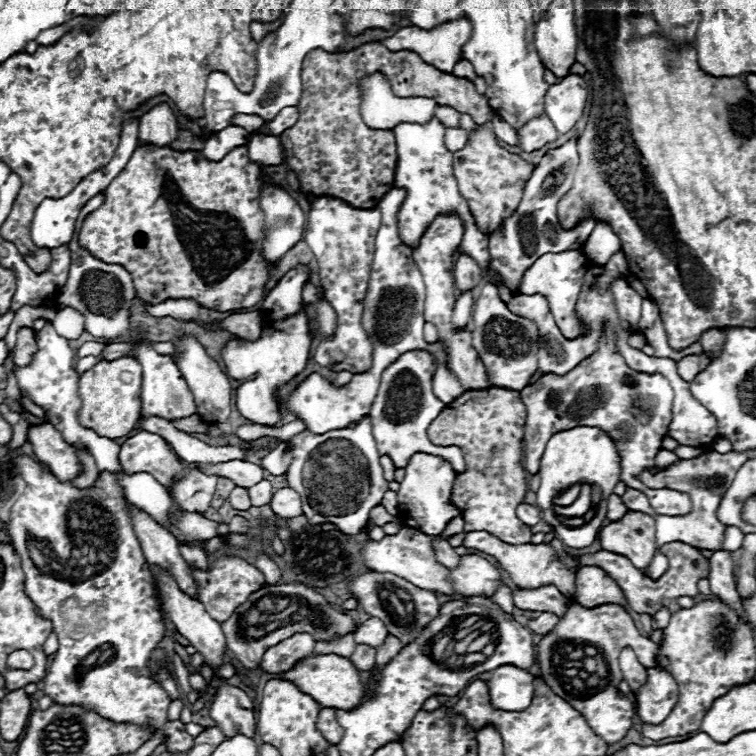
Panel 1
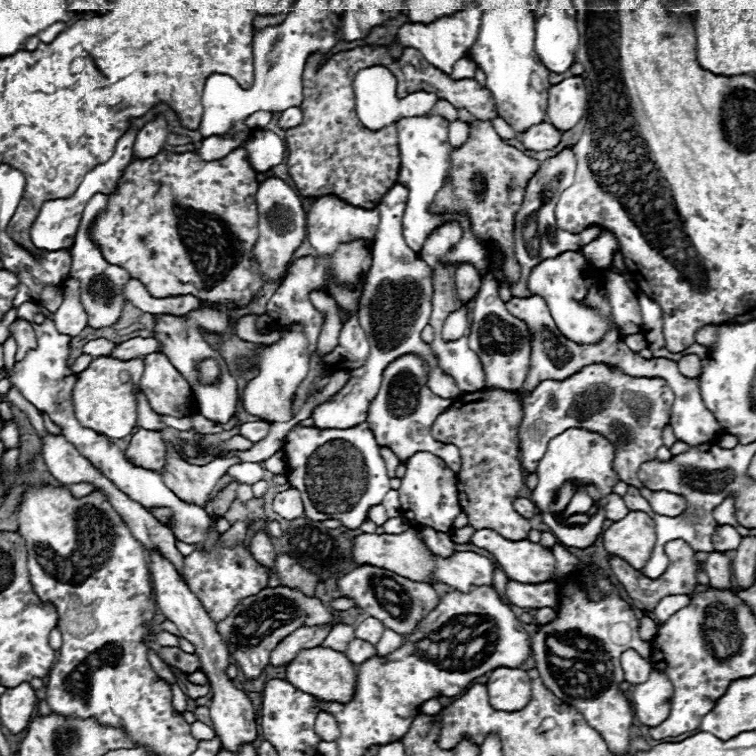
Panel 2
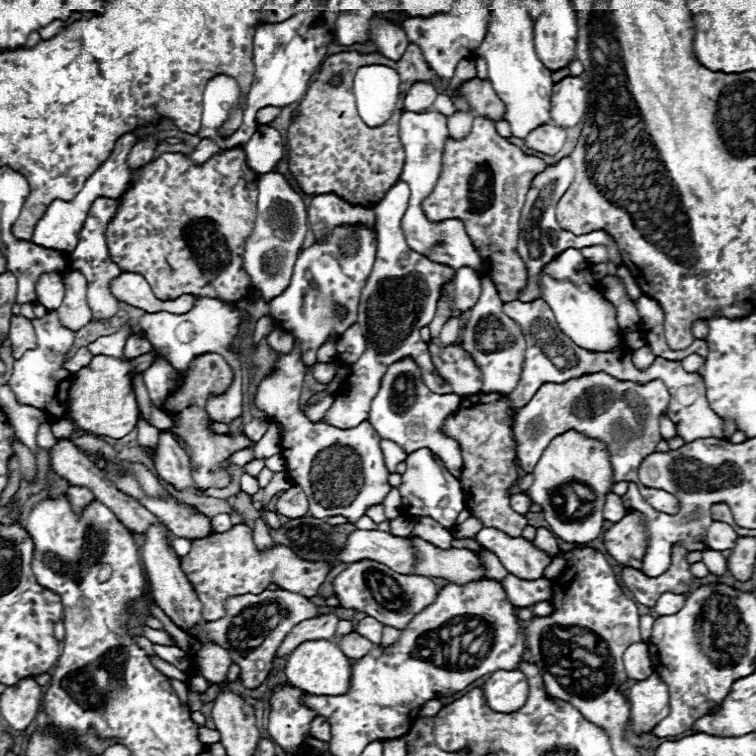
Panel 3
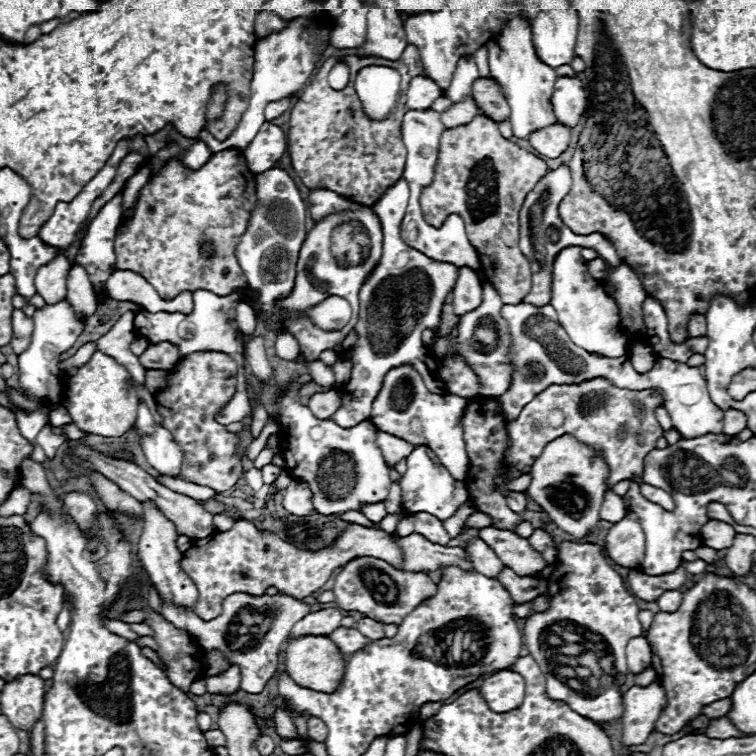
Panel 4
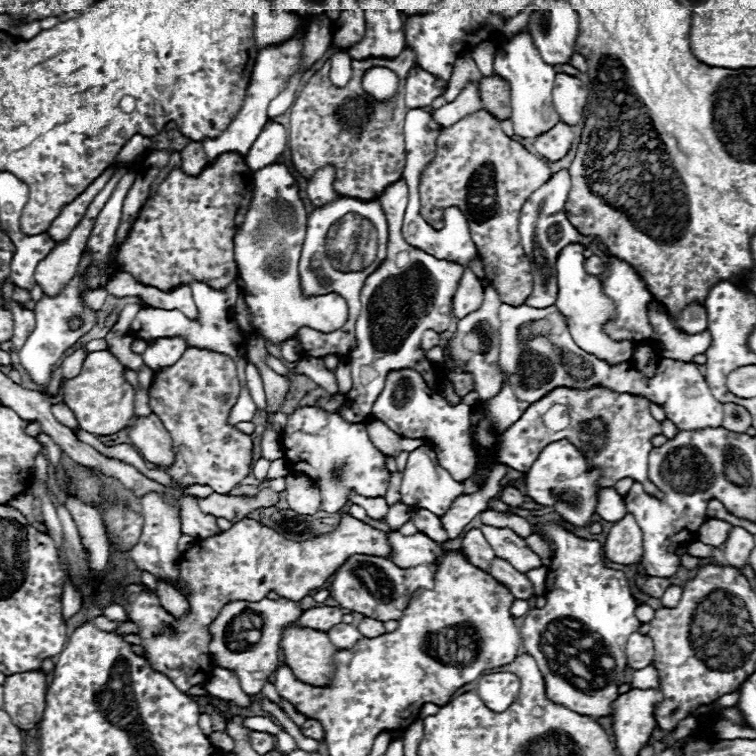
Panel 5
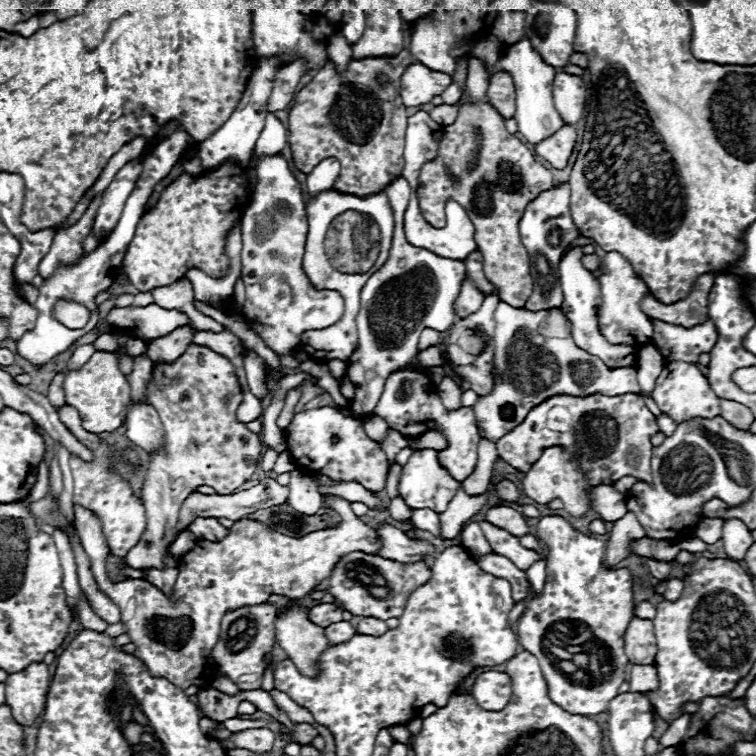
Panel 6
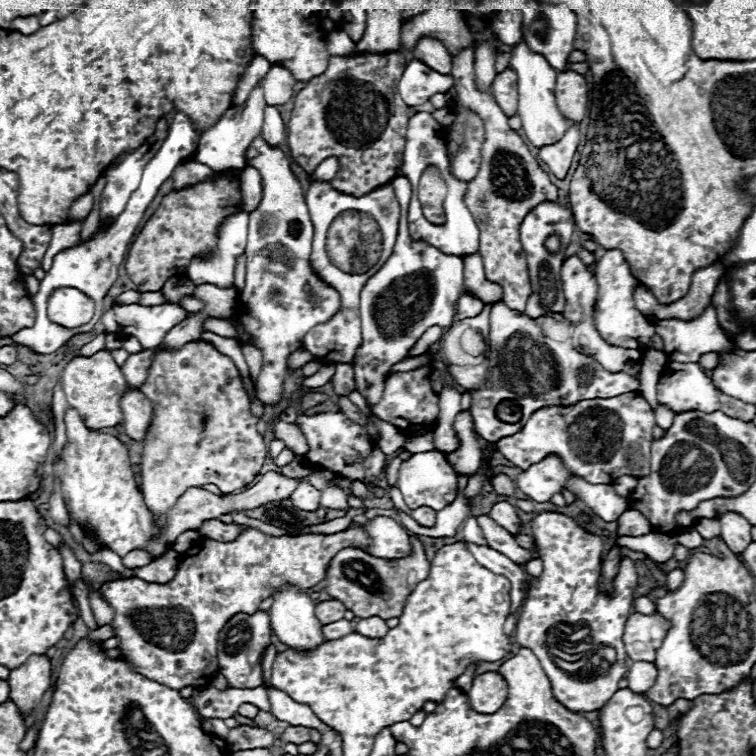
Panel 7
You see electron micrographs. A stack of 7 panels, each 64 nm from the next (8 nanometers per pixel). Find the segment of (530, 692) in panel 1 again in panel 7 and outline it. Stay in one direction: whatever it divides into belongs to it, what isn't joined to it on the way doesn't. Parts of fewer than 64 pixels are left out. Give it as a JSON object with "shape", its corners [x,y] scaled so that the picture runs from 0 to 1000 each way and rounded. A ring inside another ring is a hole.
{"shape":[[[640,889],[627,897],[624,910],[616,915],[616,921],[622,923],[622,931],[630,942],[651,944],[661,939],[672,923],[669,899],[664,899],[659,889]]]}

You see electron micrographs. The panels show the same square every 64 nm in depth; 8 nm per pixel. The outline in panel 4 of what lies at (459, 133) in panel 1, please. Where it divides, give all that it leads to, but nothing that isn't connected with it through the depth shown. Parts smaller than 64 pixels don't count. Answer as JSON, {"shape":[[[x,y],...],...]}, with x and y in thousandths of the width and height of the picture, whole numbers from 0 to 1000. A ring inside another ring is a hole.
{"shape":[[[619,130],[616,135],[608,135],[608,138],[598,138],[590,148],[582,148],[582,159],[585,164],[595,172],[595,169],[606,169],[611,164],[619,164],[627,153],[632,153],[635,146],[630,143],[627,132]]]}

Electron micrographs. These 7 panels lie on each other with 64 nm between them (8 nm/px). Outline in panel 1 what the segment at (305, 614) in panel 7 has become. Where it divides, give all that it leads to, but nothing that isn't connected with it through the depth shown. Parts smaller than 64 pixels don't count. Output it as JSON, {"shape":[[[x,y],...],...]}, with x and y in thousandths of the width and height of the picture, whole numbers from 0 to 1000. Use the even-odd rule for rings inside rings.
{"shape":[[[429,865],[429,868],[410,868],[397,873],[386,886],[373,894],[374,899],[389,902],[399,915],[413,921],[426,937],[444,937],[444,939],[468,939],[481,923],[481,905],[476,886],[460,873],[447,865]]]}

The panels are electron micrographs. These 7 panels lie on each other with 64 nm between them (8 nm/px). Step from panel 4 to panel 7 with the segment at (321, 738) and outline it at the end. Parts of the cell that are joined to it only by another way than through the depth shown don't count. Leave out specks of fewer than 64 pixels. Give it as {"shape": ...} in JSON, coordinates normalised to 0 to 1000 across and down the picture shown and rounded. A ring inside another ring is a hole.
{"shape":[[[381,960],[376,966],[376,981],[386,981],[386,984],[402,984],[410,981],[410,963],[405,960]]]}

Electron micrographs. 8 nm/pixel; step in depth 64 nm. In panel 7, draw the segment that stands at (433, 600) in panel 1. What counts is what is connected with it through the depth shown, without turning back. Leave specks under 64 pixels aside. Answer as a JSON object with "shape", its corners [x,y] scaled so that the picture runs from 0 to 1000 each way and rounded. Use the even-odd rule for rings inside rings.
{"shape":[[[545,712],[545,722],[548,722],[548,730],[529,741],[495,738],[476,725],[455,725],[439,738],[431,754],[429,780],[439,791],[450,794],[474,817],[489,817],[489,815],[505,815],[505,820],[526,817],[537,799],[537,788],[548,780],[553,770],[563,767],[569,757],[569,743],[561,733],[558,717]]]}

